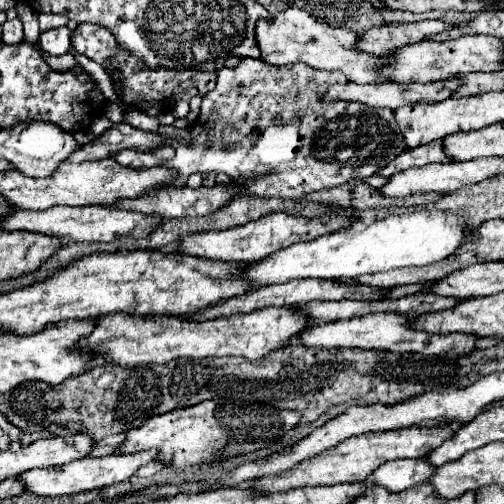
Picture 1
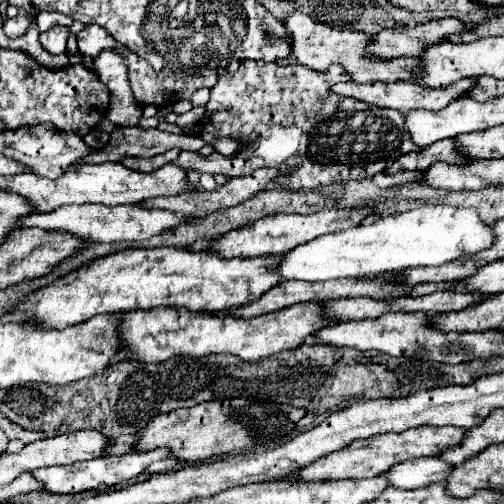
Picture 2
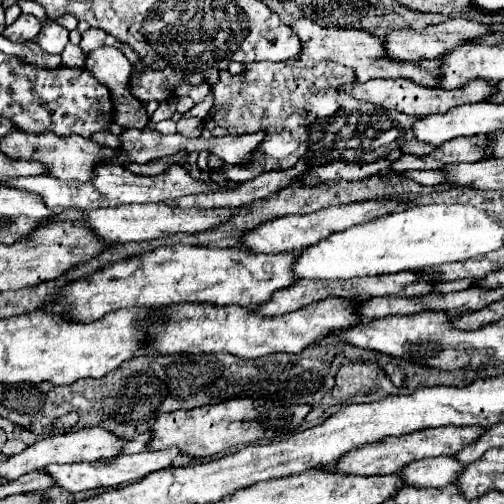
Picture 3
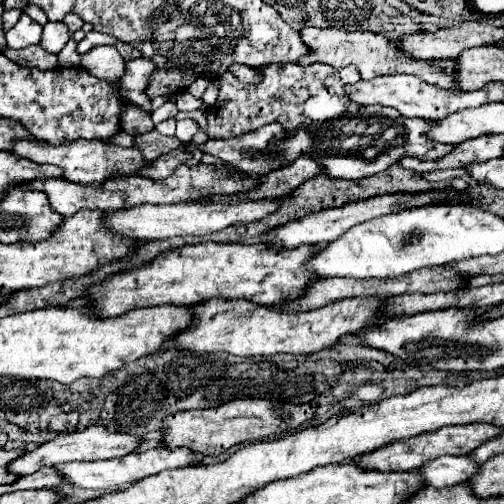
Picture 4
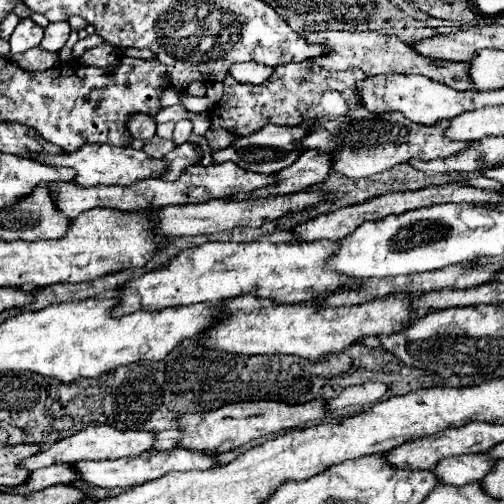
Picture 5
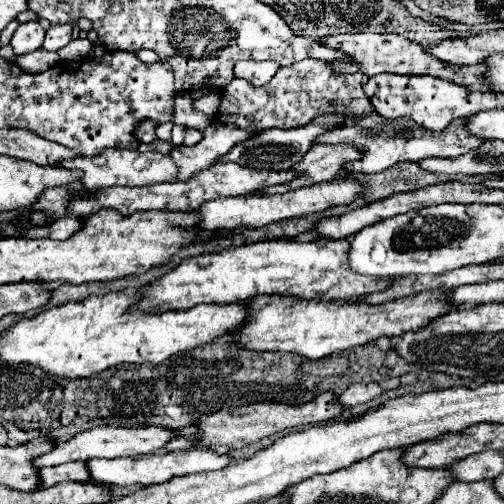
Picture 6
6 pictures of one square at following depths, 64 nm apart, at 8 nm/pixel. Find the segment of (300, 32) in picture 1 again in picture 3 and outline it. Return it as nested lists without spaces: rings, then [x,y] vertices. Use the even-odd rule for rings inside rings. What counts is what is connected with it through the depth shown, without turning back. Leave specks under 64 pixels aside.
[[[298,20],[294,22],[292,30],[298,34],[300,42],[302,42],[302,52],[296,56],[298,60],[298,66],[300,68],[312,68],[316,66],[318,62],[338,62],[342,66],[350,66],[354,68],[356,76],[358,76],[358,82],[368,82],[368,80],[374,80],[374,78],[400,78],[400,76],[406,76],[406,78],[412,78],[414,82],[418,84],[424,84],[424,86],[440,86],[440,76],[438,76],[438,70],[440,70],[440,60],[432,60],[432,70],[426,68],[424,62],[406,62],[406,60],[396,60],[396,58],[390,58],[386,54],[386,48],[384,48],[384,42],[366,32],[366,30],[338,30],[338,28],[322,28],[310,20]]]

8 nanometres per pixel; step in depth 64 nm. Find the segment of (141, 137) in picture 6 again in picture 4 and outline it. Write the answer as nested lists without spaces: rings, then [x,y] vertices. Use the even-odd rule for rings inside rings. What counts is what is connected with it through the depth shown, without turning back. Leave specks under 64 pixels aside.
[[[138,106],[124,108],[124,112],[120,116],[120,122],[122,122],[122,130],[128,132],[128,134],[132,134],[132,136],[138,136],[138,134],[154,130],[154,122],[152,122],[150,114],[144,112]]]

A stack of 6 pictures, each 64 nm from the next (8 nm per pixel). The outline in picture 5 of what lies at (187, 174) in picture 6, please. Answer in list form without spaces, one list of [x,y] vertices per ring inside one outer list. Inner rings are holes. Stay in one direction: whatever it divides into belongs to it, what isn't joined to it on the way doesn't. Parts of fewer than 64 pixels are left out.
[[[218,128],[218,130],[214,131],[208,129],[205,138],[208,146],[210,146],[212,150],[224,150],[224,148],[228,148],[228,144],[232,144],[232,140],[236,140],[238,136],[232,134],[232,132],[228,132],[228,130],[224,130],[224,128]],[[190,142],[176,146],[168,156],[164,156],[164,160],[168,162],[168,172],[162,174],[164,180],[176,180],[180,178],[180,174],[184,172],[184,168],[192,166],[192,164],[200,164],[202,154],[198,152],[198,148]]]

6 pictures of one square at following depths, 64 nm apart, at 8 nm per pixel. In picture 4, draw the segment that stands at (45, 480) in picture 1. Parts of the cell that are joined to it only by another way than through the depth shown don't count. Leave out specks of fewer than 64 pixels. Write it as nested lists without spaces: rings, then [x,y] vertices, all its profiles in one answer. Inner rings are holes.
[[[154,448],[154,450],[146,450],[146,452],[132,452],[120,460],[98,460],[98,462],[80,462],[80,464],[58,464],[56,468],[62,472],[62,476],[80,486],[80,488],[110,488],[110,490],[120,490],[120,488],[126,488],[126,486],[132,486],[134,482],[146,478],[146,476],[154,476],[154,474],[160,474],[164,470],[170,470],[170,468],[186,468],[186,466],[192,466],[192,464],[198,464],[196,462],[196,456],[192,450],[188,448],[176,448],[176,450],[170,450],[170,448]]]

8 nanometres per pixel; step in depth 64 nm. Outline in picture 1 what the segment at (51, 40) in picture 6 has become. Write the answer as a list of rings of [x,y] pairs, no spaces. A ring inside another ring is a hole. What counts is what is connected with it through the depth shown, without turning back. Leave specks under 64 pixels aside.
[[[52,28],[40,34],[40,48],[48,54],[60,56],[70,48],[70,28]]]

